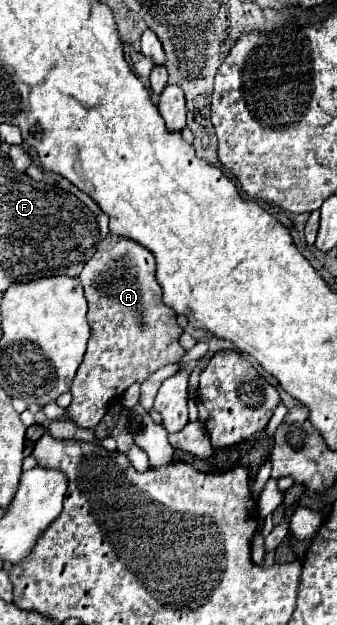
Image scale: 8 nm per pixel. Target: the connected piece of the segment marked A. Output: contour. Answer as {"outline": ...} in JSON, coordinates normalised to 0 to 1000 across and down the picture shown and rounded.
{"outline":[[[318,376],[294,386],[282,408],[252,421],[234,450],[252,462],[264,485],[258,510],[270,517],[270,542],[258,565],[211,616],[217,642],[199,651],[199,667],[223,667],[228,683],[282,686],[318,658],[318,645],[359,635],[395,613],[424,613],[448,597],[501,581],[531,581],[549,571],[549,558],[531,552],[543,526],[525,520],[525,504],[478,478],[478,459],[460,446],[460,411],[442,398],[383,379]]]}

